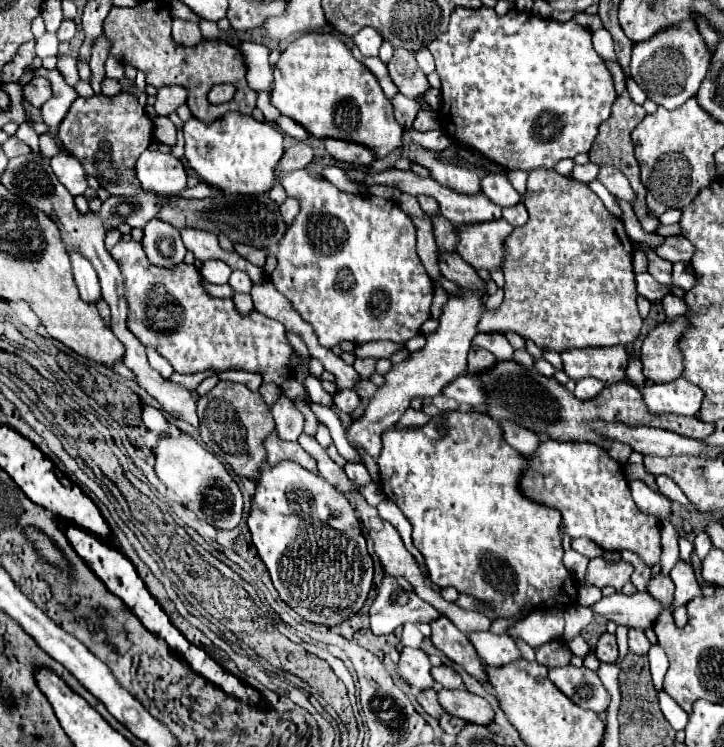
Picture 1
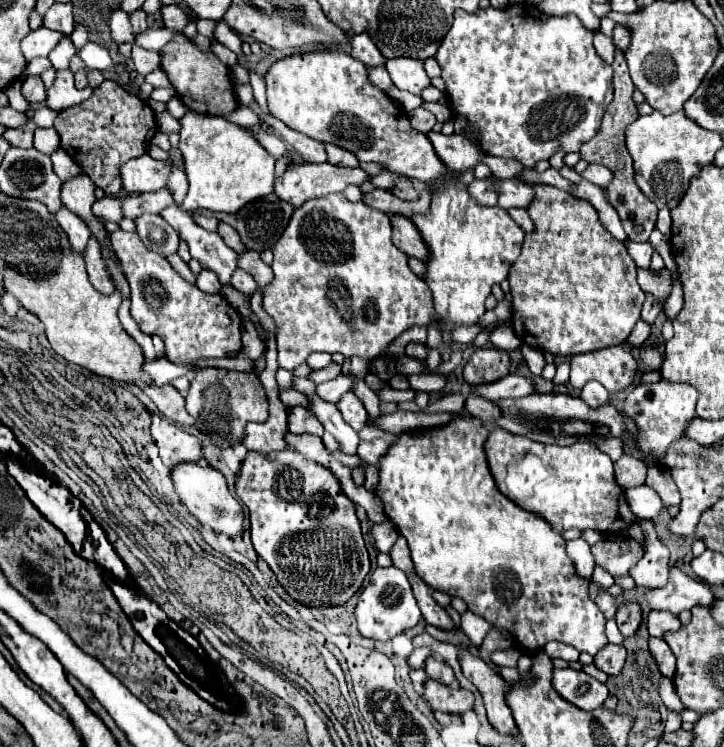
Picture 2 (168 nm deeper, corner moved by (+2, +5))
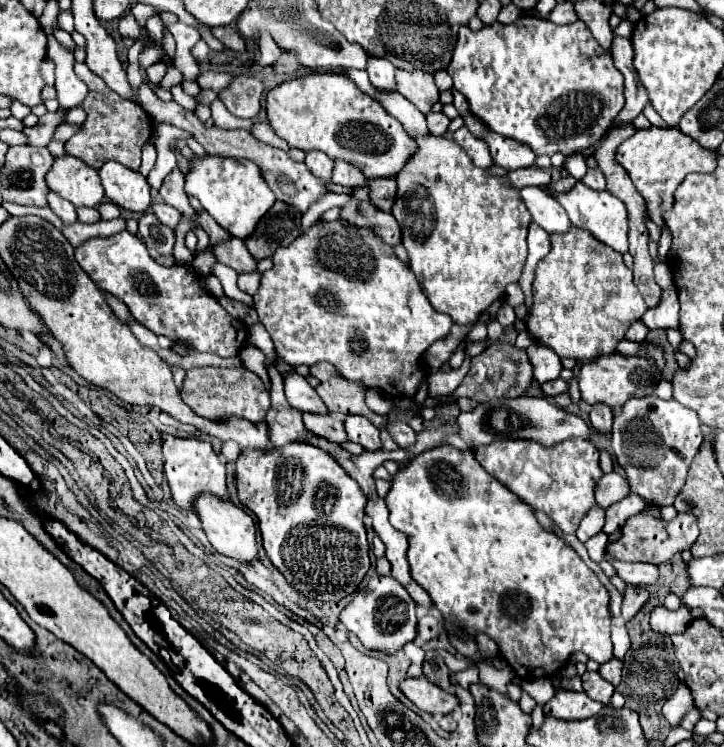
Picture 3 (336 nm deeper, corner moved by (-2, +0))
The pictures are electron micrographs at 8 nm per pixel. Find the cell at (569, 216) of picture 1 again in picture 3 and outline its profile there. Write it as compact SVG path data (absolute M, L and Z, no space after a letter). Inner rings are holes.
M572 226L568 234L552 234L550 242L550 254L536 268L534 304L526 328L560 358L594 360L612 354L616 344L624 340L626 328L648 310L634 286L632 270L624 266L622 254L608 252L608 246L582 228Z

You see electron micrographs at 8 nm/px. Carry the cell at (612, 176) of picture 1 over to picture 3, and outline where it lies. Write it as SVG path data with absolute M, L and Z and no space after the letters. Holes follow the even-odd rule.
M588 168L588 172L584 174L582 182L584 182L586 186L590 186L592 190L606 190L604 174L602 174L602 170L598 170L598 168Z

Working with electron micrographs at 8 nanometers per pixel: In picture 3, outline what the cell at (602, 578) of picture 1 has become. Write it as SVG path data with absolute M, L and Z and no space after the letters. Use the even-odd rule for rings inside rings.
M642 512L628 518L620 530L622 530L622 536L614 544L608 546L608 552L614 558L624 560L624 562L648 562L656 566L668 562L678 552L690 550L690 546L698 538L698 526L692 514L678 514L674 520L664 522L660 518L654 518L652 514Z

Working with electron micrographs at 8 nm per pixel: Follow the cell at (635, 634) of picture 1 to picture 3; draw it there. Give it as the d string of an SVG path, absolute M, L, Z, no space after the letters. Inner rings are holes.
M628 586L624 590L624 602L622 602L622 618L628 622L648 600L648 590L642 586Z

